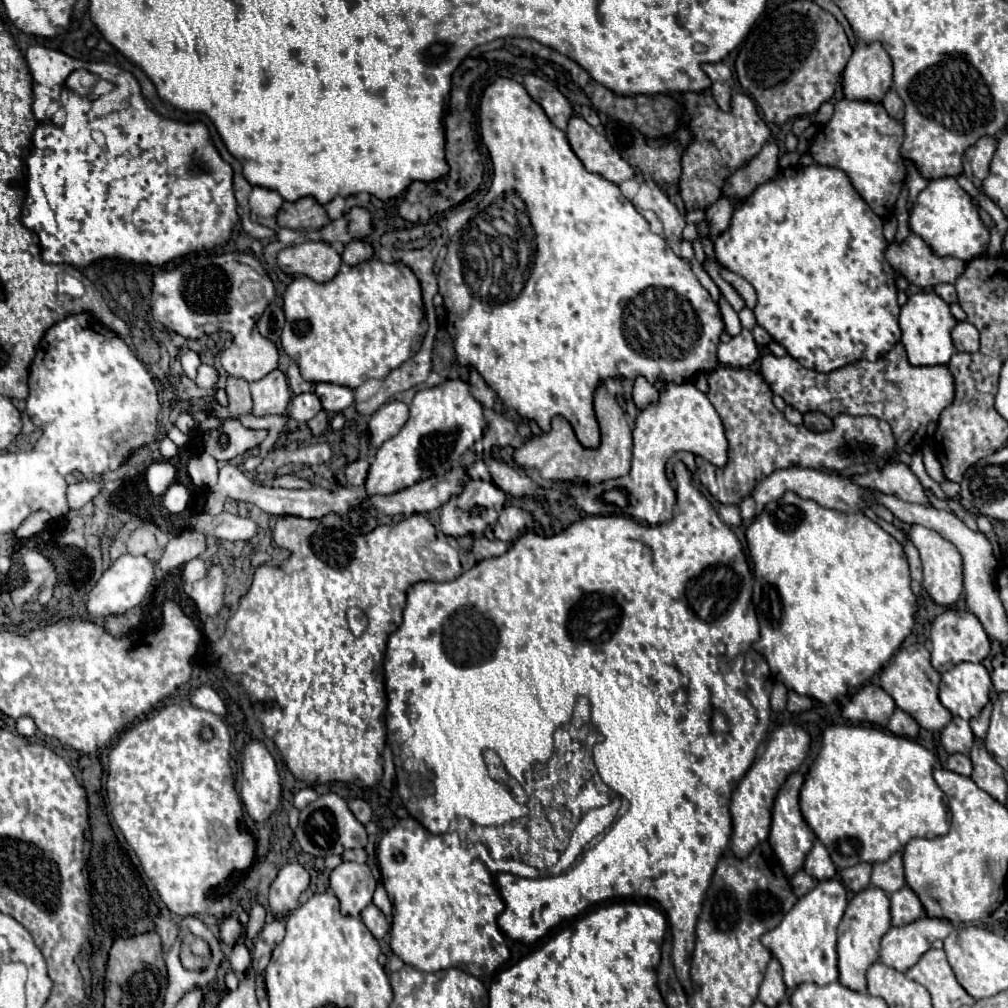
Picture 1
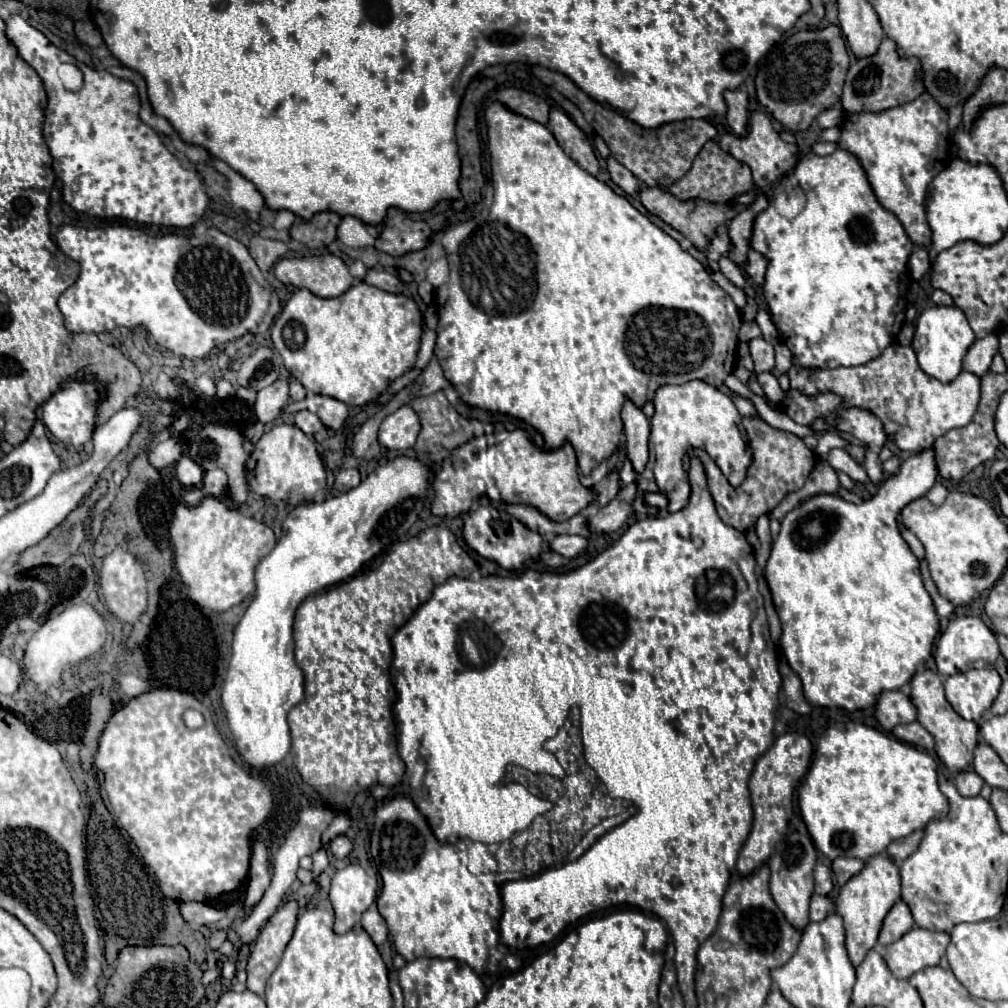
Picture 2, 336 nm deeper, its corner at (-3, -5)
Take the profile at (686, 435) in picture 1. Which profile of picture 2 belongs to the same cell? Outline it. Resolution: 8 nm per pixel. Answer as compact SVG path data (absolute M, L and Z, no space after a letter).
M692 380L682 386L660 386L654 396L656 414L650 422L652 430L649 437L649 459L642 474L652 474L652 480L640 480L638 496L634 502L634 510L642 514L658 514L658 508L652 508L644 502L646 492L660 492L668 500L668 512L682 510L688 504L691 487L687 473L682 467L682 459L688 448L702 448L706 450L712 460L720 466L722 474L732 486L740 486L746 478L746 472L752 464L752 448L748 446L744 434L740 432L742 416L738 414L732 398L718 388L702 382Z

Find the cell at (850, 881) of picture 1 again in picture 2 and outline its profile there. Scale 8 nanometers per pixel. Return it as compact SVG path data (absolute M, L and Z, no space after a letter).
M840 856L840 858L836 858L832 862L832 870L834 870L834 876L836 876L840 886L844 882L848 882L854 874L858 874L862 868L864 868L864 862L858 860L858 858L844 858L844 856Z

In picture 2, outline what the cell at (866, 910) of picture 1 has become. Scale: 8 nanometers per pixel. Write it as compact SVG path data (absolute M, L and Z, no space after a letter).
M876 854L868 858L866 866L840 888L840 894L836 898L836 912L844 920L846 948L852 966L858 966L864 960L864 954L876 946L882 920L898 900L900 900L898 864L886 854Z

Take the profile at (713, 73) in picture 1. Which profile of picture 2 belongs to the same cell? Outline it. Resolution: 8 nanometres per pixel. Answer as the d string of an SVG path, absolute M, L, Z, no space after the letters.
M728 90L724 94L728 104L728 126L736 136L746 136L748 132L748 98L742 90Z

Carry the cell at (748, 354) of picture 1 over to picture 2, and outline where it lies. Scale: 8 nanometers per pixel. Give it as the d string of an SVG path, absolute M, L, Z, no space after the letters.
M754 338L750 342L750 354L754 360L756 374L772 372L774 370L774 346L764 338Z

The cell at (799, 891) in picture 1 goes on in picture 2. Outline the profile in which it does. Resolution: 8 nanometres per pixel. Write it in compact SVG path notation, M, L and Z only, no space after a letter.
M818 894L812 896L812 902L810 902L810 920L812 922L824 920L832 910L834 910L834 904L832 904L830 898L818 896Z

